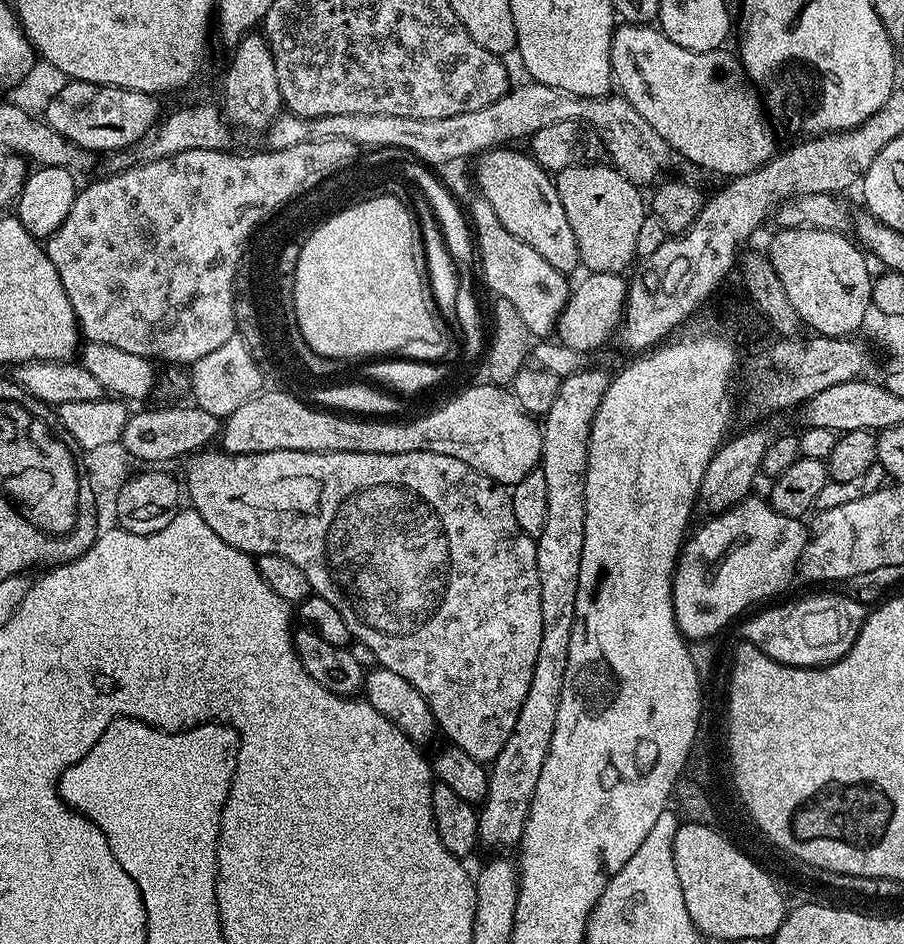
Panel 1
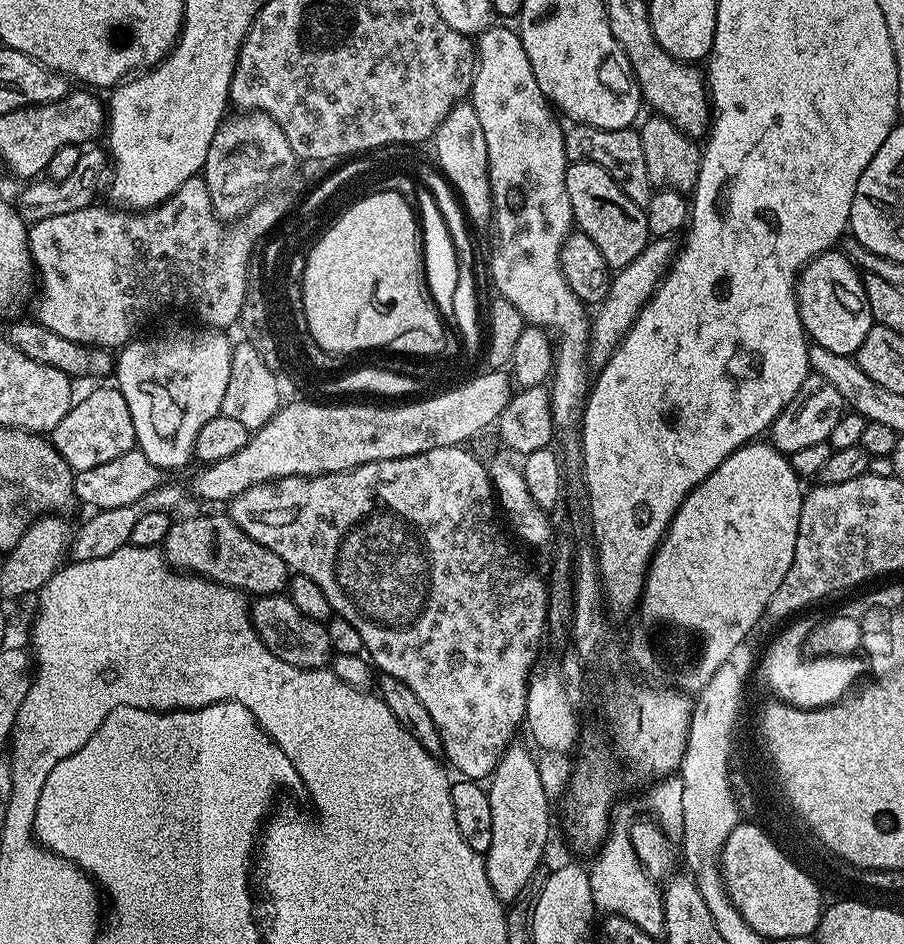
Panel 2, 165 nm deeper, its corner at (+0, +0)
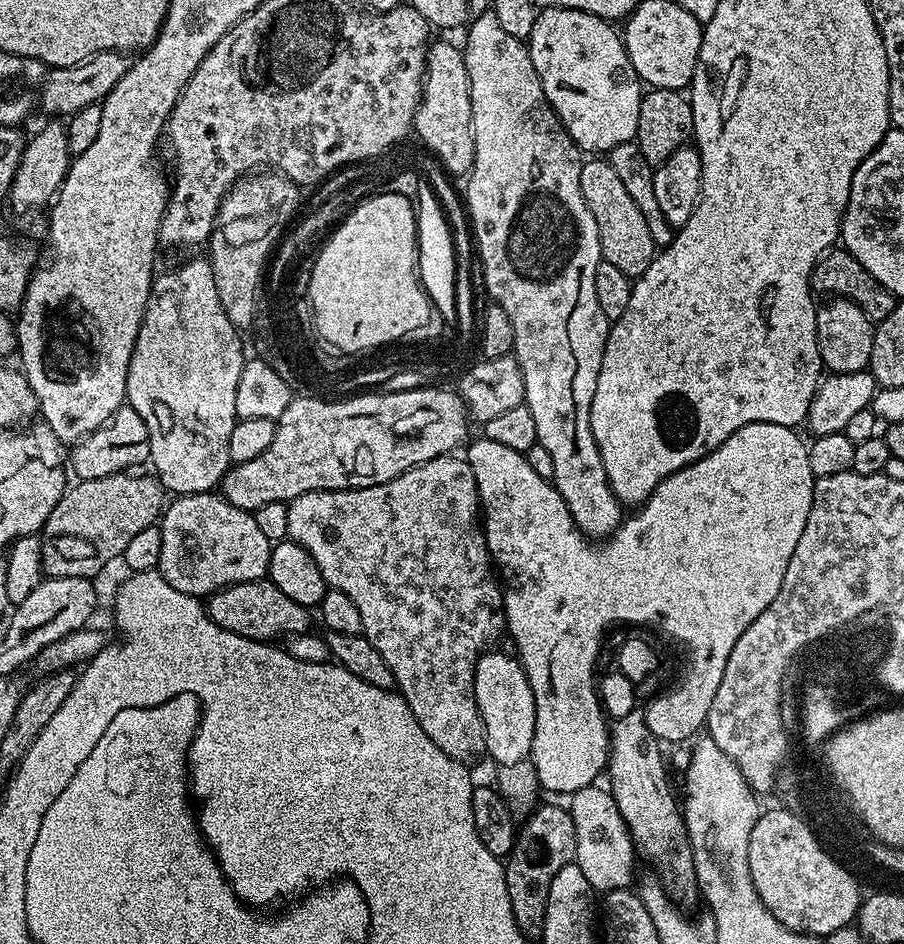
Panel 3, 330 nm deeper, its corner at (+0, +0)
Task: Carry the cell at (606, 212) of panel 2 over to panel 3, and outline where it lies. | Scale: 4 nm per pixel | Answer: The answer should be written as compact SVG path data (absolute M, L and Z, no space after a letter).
M588 158L581 163L582 198L586 198L586 206L590 206L590 214L594 214L594 222L598 222L598 238L600 239L600 255L603 263L618 266L622 274L633 278L641 276L650 266L657 254L656 243L650 234L650 226L646 226L646 218L642 210L638 210L638 202L630 198L622 178L610 166L607 159Z

